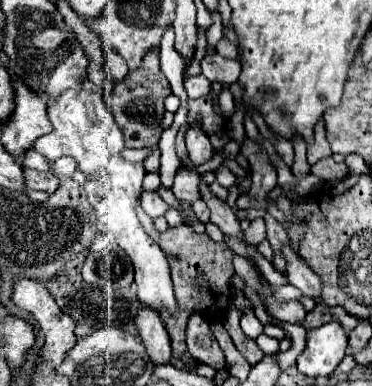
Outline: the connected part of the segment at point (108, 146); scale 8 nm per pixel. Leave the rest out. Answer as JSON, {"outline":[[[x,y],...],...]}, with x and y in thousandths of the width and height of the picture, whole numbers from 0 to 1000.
{"outline":[[[237,202],[215,212],[215,228],[172,233],[161,249],[129,254],[129,306],[145,326],[134,347],[108,352],[91,368],[91,383],[129,415],[156,404],[199,404],[215,425],[215,446],[237,451],[242,466],[226,477],[231,508],[242,534],[253,539],[263,570],[280,580],[280,596],[306,606],[317,637],[344,658],[355,674],[360,705],[366,705],[366,741],[371,741],[371,777],[419,808],[452,808],[457,819],[473,819],[478,782],[462,751],[457,725],[457,694],[446,658],[435,642],[387,601],[371,560],[366,560],[366,528],[371,508],[382,497],[382,466],[387,466],[387,425],[344,420],[328,404],[328,389],[339,383],[328,337],[306,316],[301,290],[290,285],[274,228],[247,218]]]}

